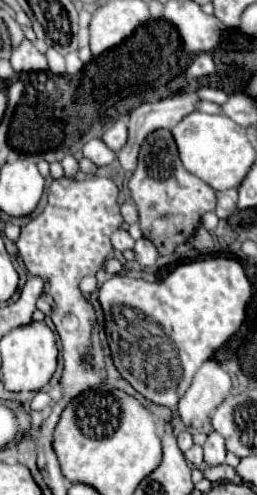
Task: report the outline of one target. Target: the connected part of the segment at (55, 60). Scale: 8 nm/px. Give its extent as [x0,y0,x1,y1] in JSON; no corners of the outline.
[45,47,65,73]

